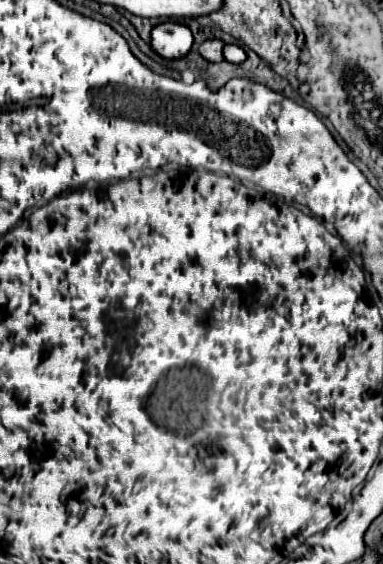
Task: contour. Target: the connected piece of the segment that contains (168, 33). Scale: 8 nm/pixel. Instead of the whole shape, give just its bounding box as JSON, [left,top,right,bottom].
[152,21,192,59]

